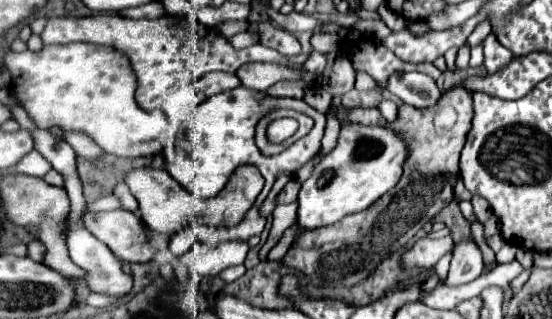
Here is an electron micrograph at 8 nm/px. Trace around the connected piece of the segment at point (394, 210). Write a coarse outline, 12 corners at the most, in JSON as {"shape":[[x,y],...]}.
{"shape":[[472,94],[398,106],[400,182],[280,260],[352,288],[452,198]]}

